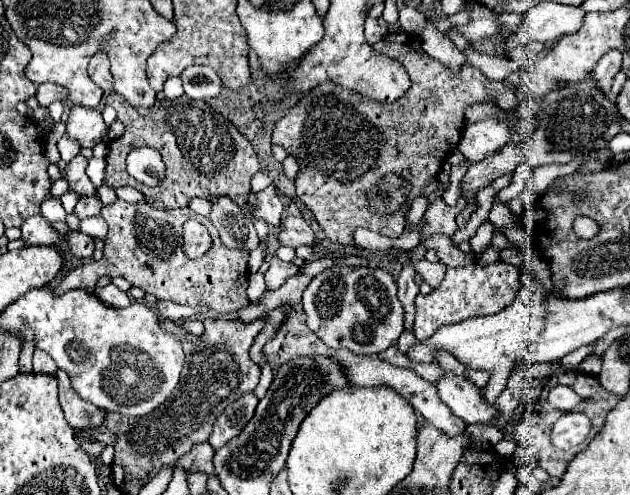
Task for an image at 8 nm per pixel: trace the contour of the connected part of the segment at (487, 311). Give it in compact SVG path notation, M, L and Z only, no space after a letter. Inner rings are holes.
M496 260L494 264L480 266L476 262L462 268L448 268L442 284L434 288L428 296L416 298L416 320L414 320L414 336L418 340L430 338L438 328L462 322L472 316L490 316L506 306L510 306L522 288L522 270L518 266Z

